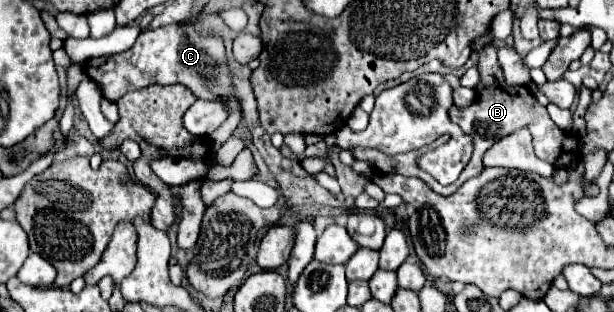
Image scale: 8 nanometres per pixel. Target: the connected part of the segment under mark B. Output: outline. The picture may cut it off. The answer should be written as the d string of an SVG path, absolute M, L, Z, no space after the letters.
M493 42L485 44L479 52L479 84L475 86L475 92L477 92L477 100L465 108L457 108L453 104L453 108L449 110L449 116L453 120L453 124L457 124L465 134L473 136L475 140L475 150L473 150L473 156L469 160L469 164L465 166L463 174L459 176L457 182L453 182L451 186L441 186L437 180L433 180L427 172L419 170L415 160L417 156L421 156L423 152L429 150L429 146L425 148L419 148L419 150L413 150L413 152L407 152L407 154L395 154L395 156L385 156L385 160L391 164L393 172L401 174L401 176L415 176L419 180L423 180L433 192L441 194L441 196L449 196L453 194L465 180L477 176L481 170L483 170L483 164L481 164L481 158L483 158L483 152L491 148L491 144L495 144L495 140L507 136L509 132L515 132L515 130L521 130L521 128L529 128L531 134L533 134L533 142L535 142L535 154L537 158L553 164L555 168L569 168L577 156L579 156L579 138L573 136L573 134L567 134L563 132L561 128L555 126L555 122L549 118L547 110L535 100L535 96L531 94L531 90L527 86L509 86L505 84L505 78L503 78L503 72L501 72L501 66L497 62L497 48L493 46Z

